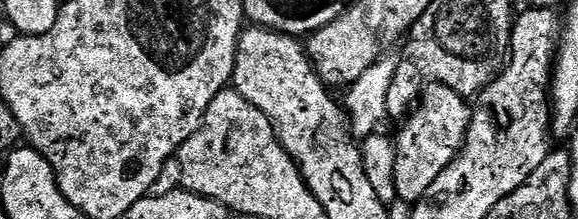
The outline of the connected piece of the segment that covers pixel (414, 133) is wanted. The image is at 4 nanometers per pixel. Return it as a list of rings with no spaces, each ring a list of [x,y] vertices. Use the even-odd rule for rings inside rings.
[[[427,84],[413,109],[409,110],[402,130],[396,134],[395,191],[397,200],[421,202],[432,183],[452,163],[466,143],[466,128],[470,126],[471,106],[447,85]]]

